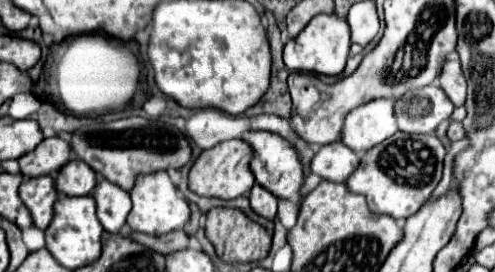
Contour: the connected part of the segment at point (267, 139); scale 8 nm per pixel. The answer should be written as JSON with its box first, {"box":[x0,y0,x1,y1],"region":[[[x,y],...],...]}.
{"box":[242,131,306,203],"region":[[[248,131],[246,135],[242,135],[242,139],[248,141],[254,149],[250,169],[256,177],[256,181],[262,187],[266,187],[270,193],[274,193],[278,199],[300,203],[300,199],[302,199],[300,193],[302,193],[302,187],[304,187],[306,175],[304,175],[304,165],[300,161],[298,149],[290,141],[280,137],[278,133],[270,133],[270,131]]]}

